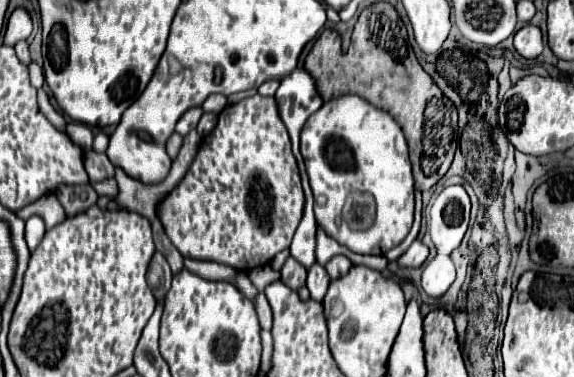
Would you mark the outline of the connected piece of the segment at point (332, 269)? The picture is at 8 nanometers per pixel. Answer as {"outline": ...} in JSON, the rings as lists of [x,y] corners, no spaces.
{"outline":[[[338,255],[338,257],[332,257],[328,263],[326,263],[326,271],[330,275],[330,279],[338,279],[338,277],[344,277],[344,273],[348,273],[348,269],[352,269],[352,263]]]}

